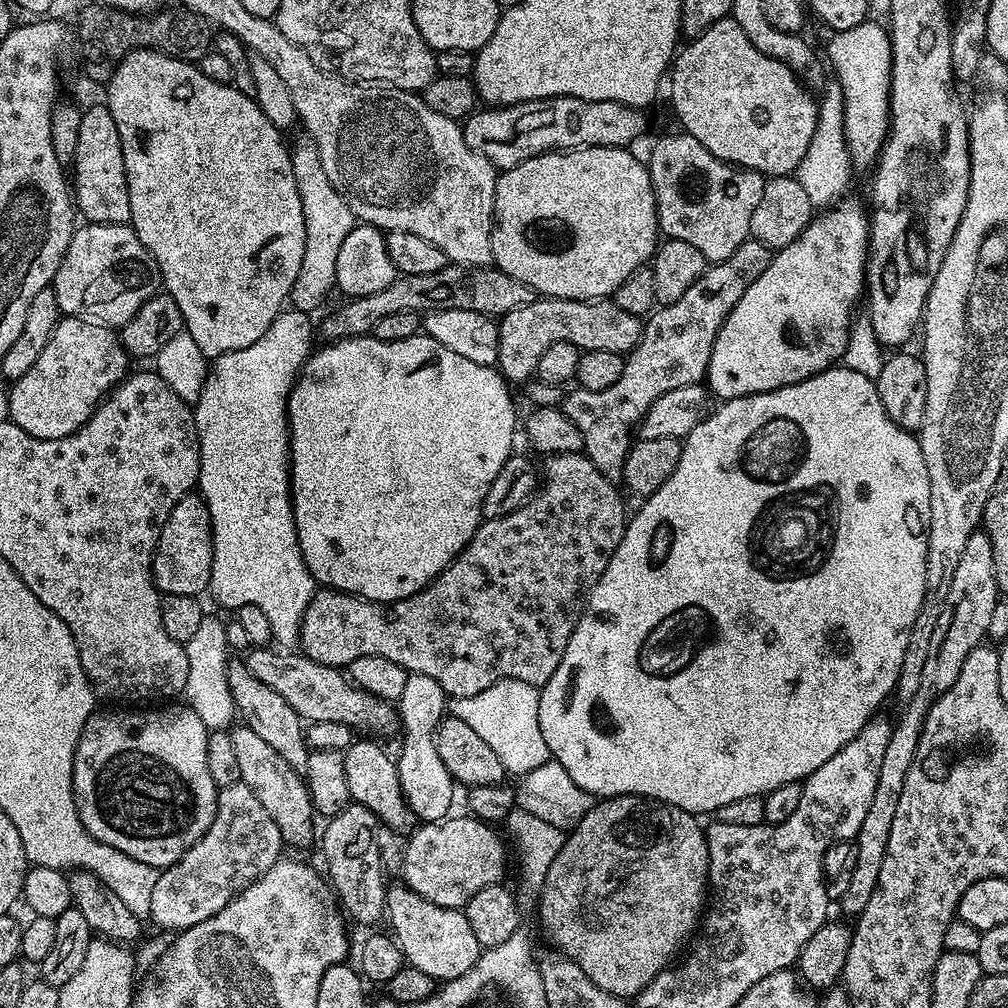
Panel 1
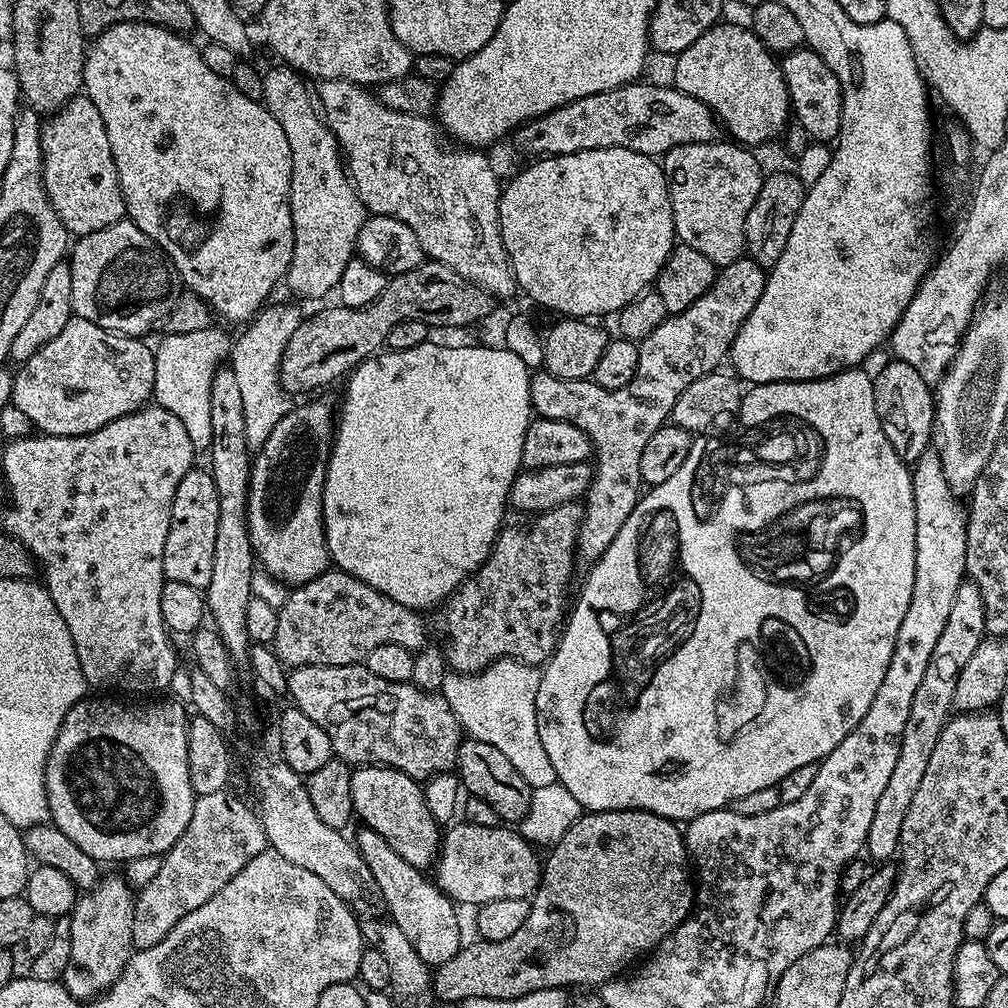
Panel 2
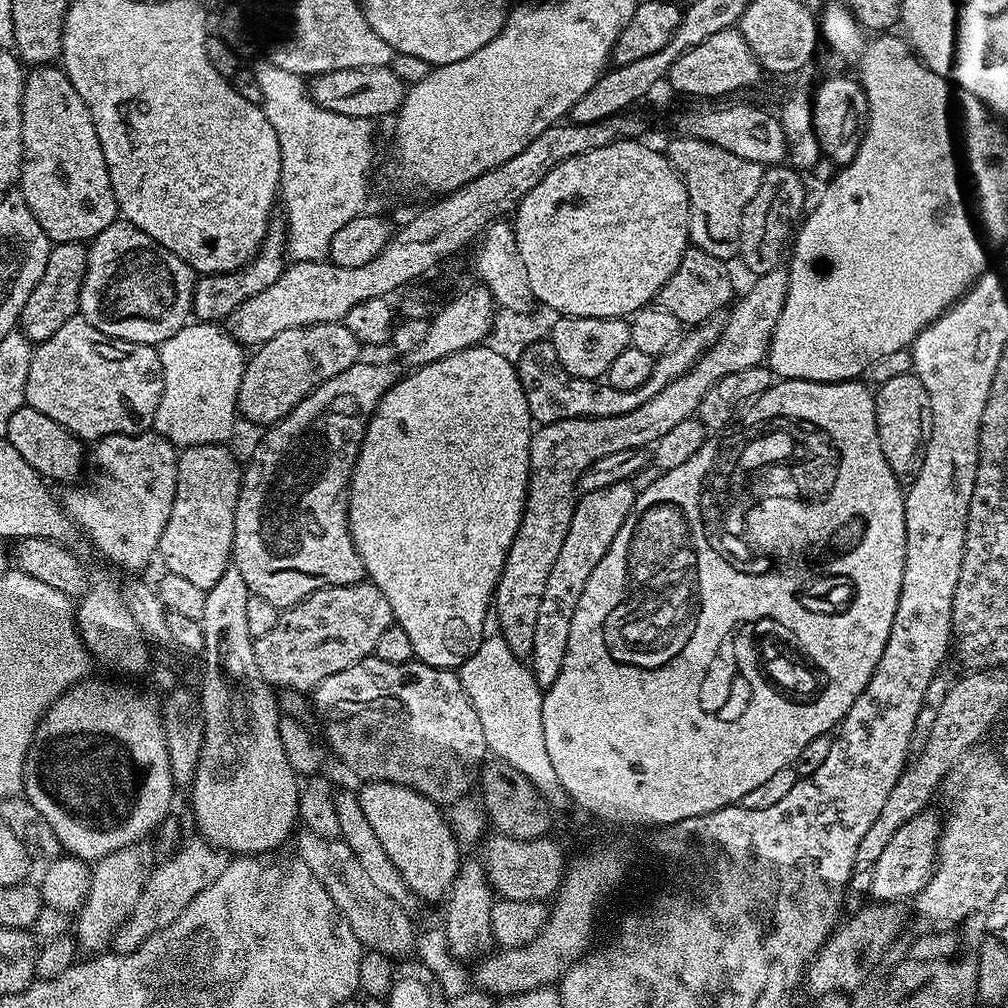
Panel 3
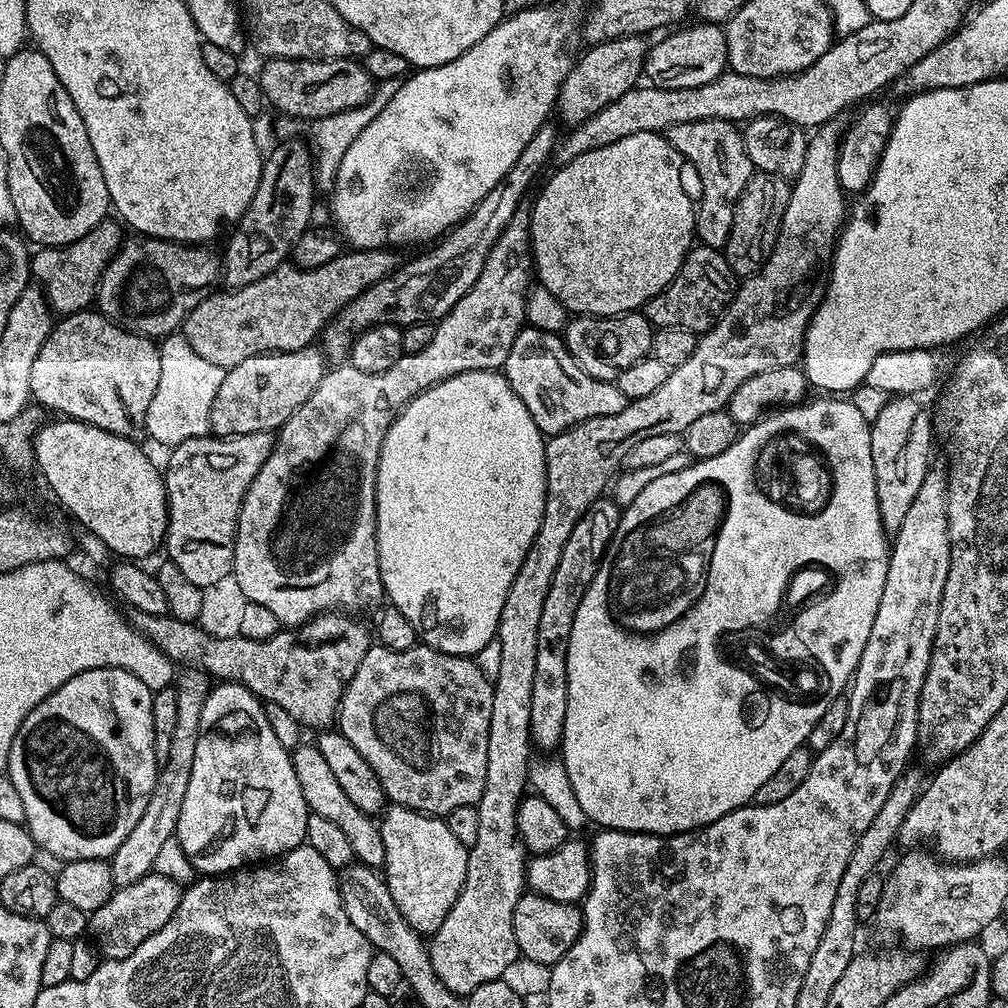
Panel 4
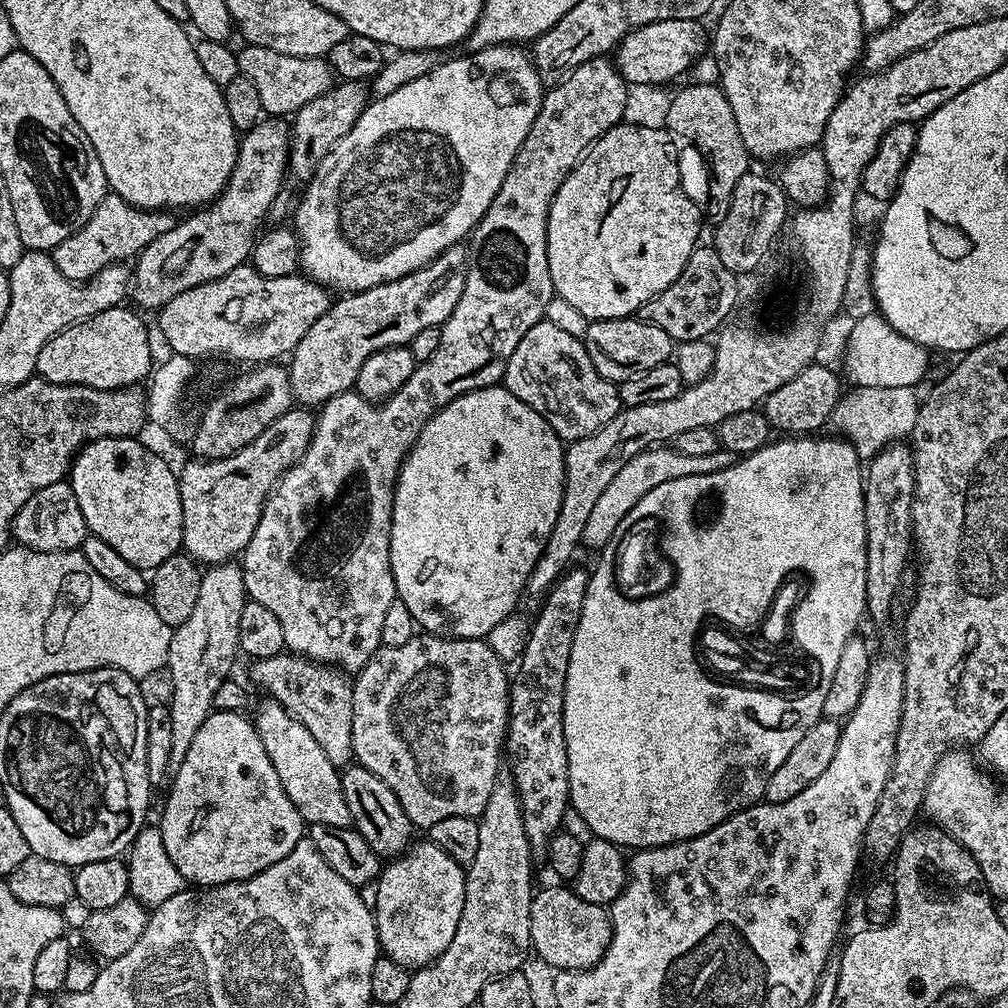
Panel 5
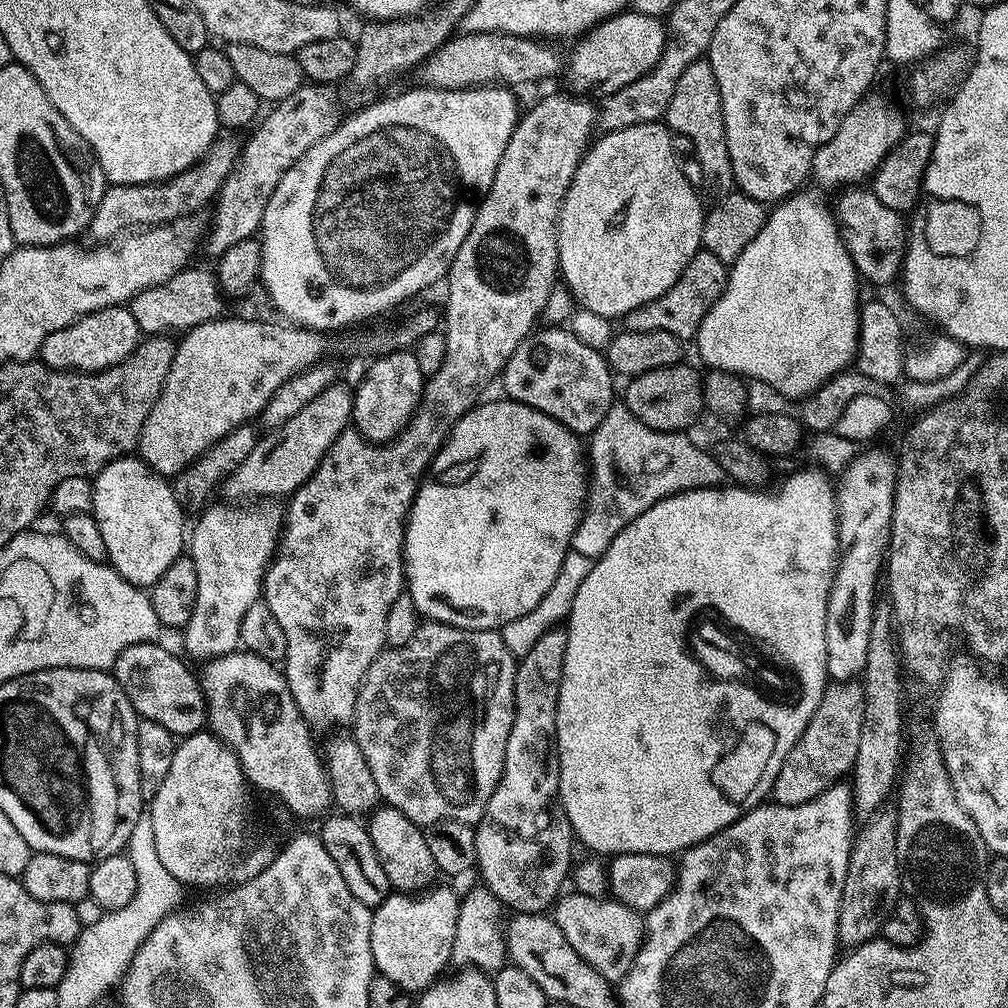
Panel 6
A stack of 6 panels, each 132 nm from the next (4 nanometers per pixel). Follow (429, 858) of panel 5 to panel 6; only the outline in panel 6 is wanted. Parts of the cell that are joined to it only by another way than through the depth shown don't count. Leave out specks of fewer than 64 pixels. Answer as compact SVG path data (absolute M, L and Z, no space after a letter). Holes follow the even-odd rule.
M439 886L419 894L393 891L372 913L370 950L375 971L409 994L431 988L441 979L443 968L449 967L460 902L459 895Z

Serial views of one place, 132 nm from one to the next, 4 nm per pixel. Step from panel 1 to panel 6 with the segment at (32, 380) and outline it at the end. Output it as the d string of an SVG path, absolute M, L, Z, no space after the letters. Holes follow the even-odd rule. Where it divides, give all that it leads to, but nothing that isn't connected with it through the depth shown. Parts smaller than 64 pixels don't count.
M131 307L103 308L80 316L70 326L54 330L46 342L42 342L38 356L50 368L74 372L101 372L110 366L118 366L140 345L142 333L138 322L134 322Z

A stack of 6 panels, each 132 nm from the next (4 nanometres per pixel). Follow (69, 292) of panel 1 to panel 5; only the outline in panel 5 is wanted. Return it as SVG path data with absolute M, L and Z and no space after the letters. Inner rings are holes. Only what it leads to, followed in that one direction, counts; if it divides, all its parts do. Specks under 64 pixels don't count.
M266 118L258 126L254 126L254 130L243 133L234 170L219 196L211 204L185 215L188 217L177 222L174 230L166 230L162 238L150 242L150 246L146 246L139 256L135 257L136 272L134 268L134 283L130 288L130 296L141 304L141 309L158 310L166 306L170 298L182 294L182 290L190 290L194 286L202 286L206 282L222 278L251 257L253 243L261 231L259 220L271 210L272 203L280 196L280 187L283 186L284 180L286 181L289 143L289 125L280 118Z

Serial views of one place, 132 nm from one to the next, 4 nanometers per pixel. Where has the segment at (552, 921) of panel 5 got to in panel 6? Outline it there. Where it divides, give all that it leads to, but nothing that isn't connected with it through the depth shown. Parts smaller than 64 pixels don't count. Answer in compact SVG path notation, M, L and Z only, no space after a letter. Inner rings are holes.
M575 890L569 893L569 896L561 895L554 905L554 919L562 934L566 934L566 942L570 942L582 959L590 962L590 966L609 982L623 980L634 962L636 951L644 943L641 913L611 898L590 898Z

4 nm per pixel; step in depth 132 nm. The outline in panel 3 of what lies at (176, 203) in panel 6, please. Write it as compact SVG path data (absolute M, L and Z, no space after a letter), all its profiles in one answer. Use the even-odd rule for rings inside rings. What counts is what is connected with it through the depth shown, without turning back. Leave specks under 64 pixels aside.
M53 244L50 258L46 258L46 270L34 286L26 306L22 306L19 331L23 332L33 345L41 344L46 338L54 338L54 333L80 310L80 287L88 265L88 248L79 244Z

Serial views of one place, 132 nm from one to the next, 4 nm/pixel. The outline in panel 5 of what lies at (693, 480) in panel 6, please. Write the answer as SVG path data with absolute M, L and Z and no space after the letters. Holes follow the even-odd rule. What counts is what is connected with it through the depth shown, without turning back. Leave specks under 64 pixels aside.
M656 446L651 450L640 452L634 458L630 458L626 466L622 466L622 470L614 474L614 482L610 482L610 486L602 490L602 498L598 498L582 530L580 544L583 547L596 548L595 550L606 547L614 530L618 530L618 522L622 522L622 518L626 518L626 514L630 514L630 510L634 510L634 506L638 506L638 502L642 502L642 498L646 498L646 494L654 490L654 486L662 486L662 482L670 482L674 478L686 478L690 474L717 472L726 466L734 466L737 459L737 453L723 450L704 454L702 457L687 457L686 454L676 452L672 446Z

